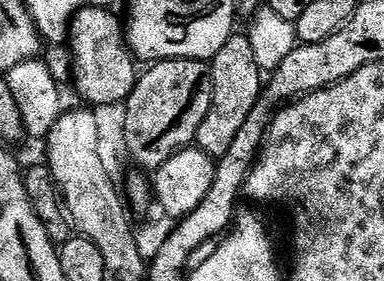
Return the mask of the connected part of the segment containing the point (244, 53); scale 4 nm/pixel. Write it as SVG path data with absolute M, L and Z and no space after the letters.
M247 35L232 36L226 47L222 47L222 51L218 51L218 55L212 57L210 72L212 74L210 111L206 119L202 119L202 127L198 127L194 145L206 155L218 159L226 155L226 151L230 151L238 131L242 131L242 123L246 123L250 111L254 111L262 92L262 70L258 67L258 61L254 59L254 47L250 47Z

